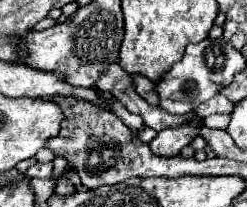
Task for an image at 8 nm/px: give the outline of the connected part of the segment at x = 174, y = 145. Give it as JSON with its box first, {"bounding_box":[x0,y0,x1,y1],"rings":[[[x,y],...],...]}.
{"bounding_box":[148,124,196,156],"rings":[[[188,124],[186,128],[166,128],[160,130],[148,146],[156,156],[178,156],[180,150],[196,138],[196,134],[194,124]]]}

